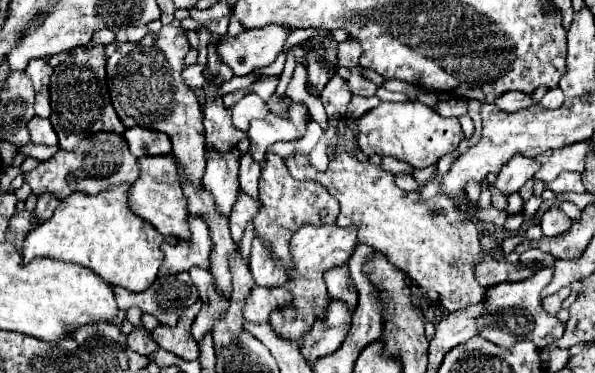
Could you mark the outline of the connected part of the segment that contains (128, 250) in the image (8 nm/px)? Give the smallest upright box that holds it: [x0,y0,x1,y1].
[22,186,176,292]

